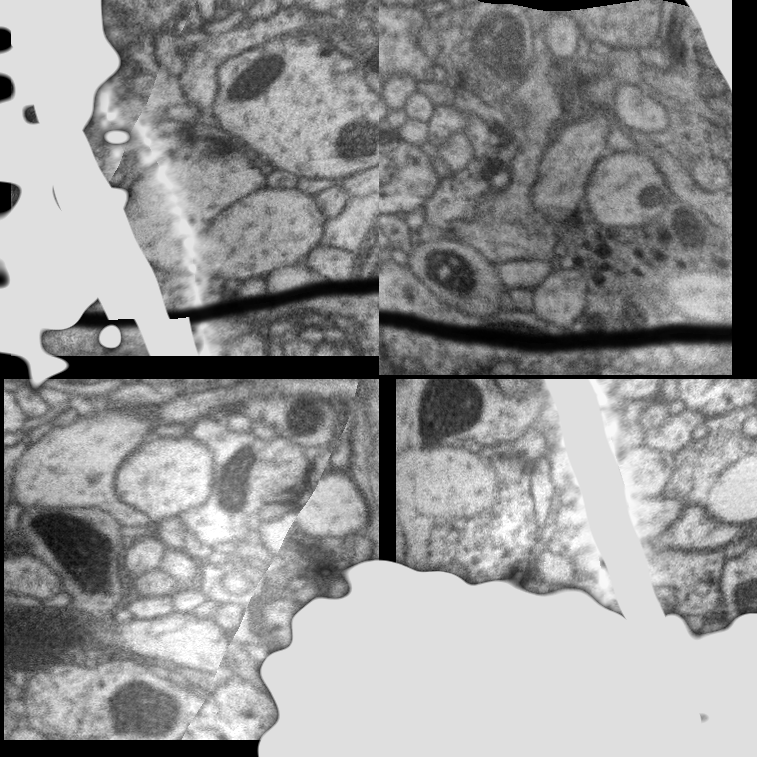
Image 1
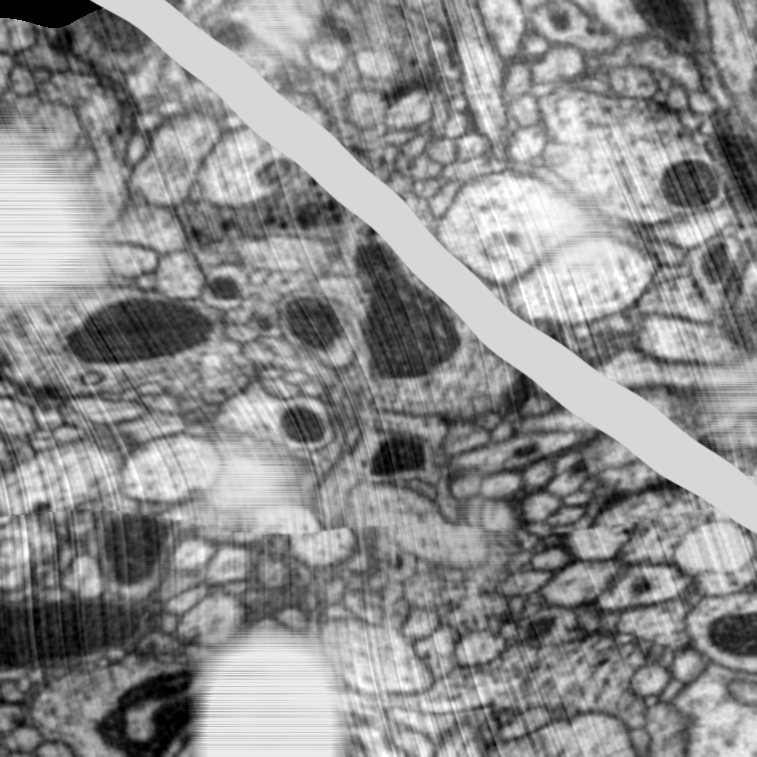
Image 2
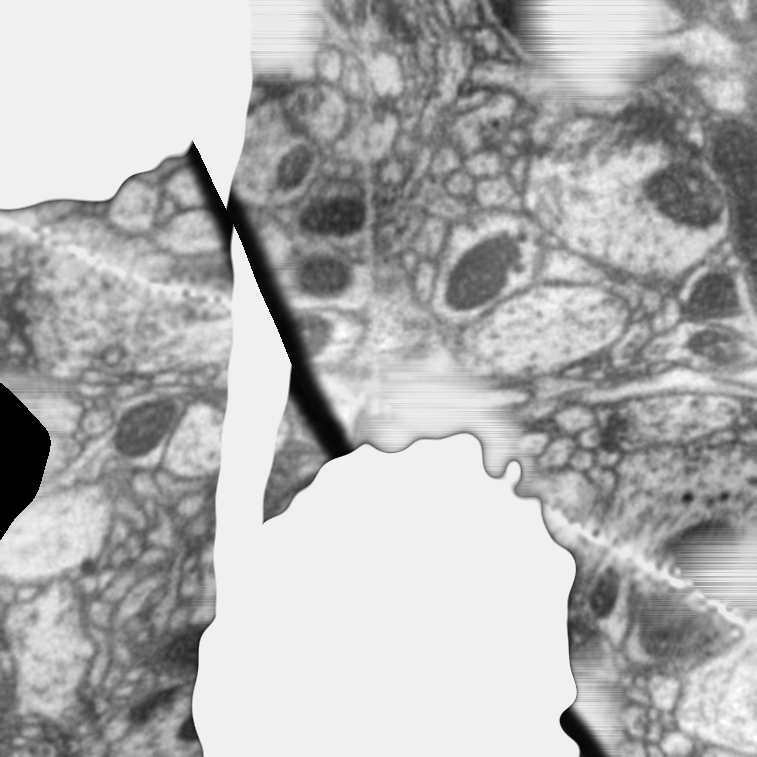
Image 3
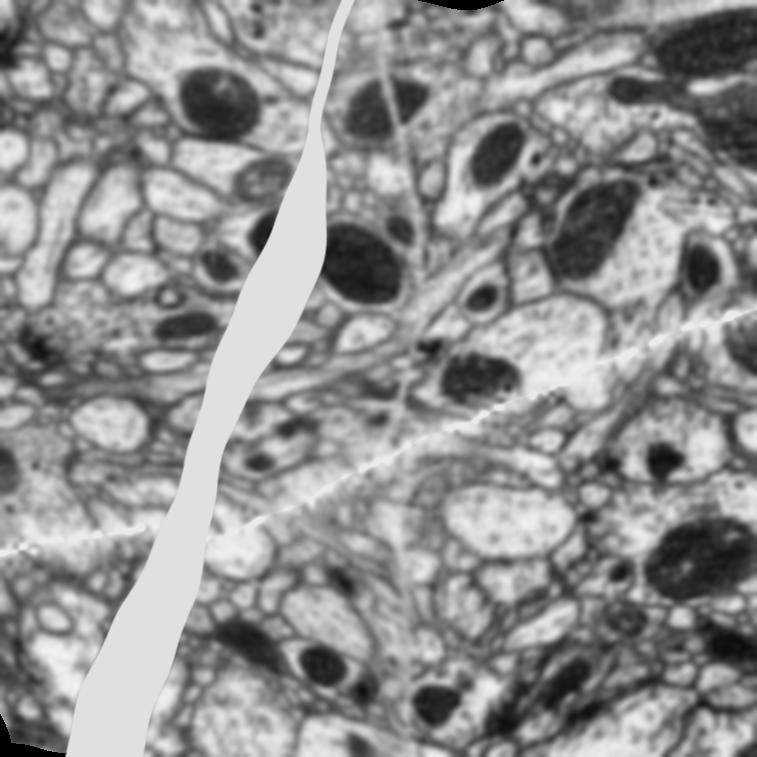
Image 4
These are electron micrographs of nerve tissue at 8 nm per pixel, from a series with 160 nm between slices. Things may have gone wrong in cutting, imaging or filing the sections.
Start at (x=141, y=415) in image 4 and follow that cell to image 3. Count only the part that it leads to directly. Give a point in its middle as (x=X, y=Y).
(x=201, y=443)

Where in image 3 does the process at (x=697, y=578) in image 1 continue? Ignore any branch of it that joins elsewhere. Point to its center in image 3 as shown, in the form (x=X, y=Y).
(x=665, y=692)

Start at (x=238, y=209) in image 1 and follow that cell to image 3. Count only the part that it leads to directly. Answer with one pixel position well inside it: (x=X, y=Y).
(x=538, y=335)

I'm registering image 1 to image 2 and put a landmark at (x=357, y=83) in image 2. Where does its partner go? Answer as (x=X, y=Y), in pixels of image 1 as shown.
(x=682, y=146)

